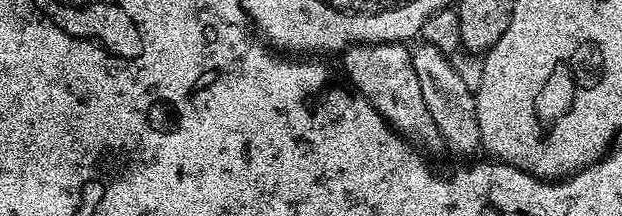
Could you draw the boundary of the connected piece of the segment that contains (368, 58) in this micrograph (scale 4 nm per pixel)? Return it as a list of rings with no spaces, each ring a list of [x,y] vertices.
[[[352,44],[342,52],[341,58],[345,71],[353,82],[352,90],[363,96],[406,143],[425,153],[428,151],[433,155],[442,153],[444,139],[435,121],[432,120],[426,102],[423,101],[419,79],[415,69],[412,68],[412,52],[406,44]]]

